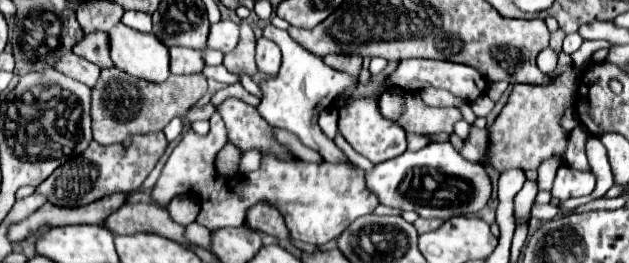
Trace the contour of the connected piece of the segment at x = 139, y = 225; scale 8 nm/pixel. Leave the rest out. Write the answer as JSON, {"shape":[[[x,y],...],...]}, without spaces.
{"shape":[[[124,204],[120,206],[120,210],[116,210],[114,214],[110,214],[106,220],[104,220],[104,226],[110,228],[110,232],[114,234],[138,234],[138,232],[152,232],[152,234],[160,234],[164,238],[170,238],[170,240],[176,240],[184,246],[188,246],[182,236],[184,236],[184,226],[176,224],[168,212],[164,208],[160,208],[158,204]]]}

